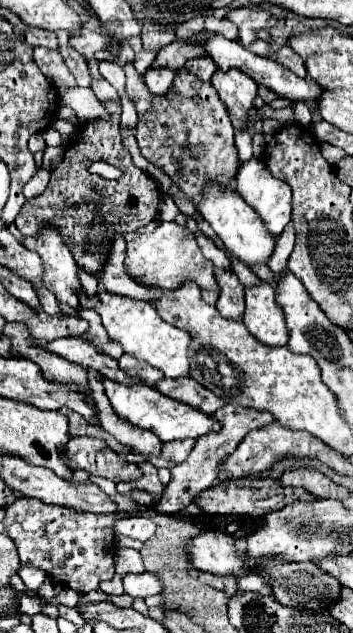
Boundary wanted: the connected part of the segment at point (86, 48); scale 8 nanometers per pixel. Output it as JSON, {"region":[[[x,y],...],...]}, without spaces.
{"region":[[[83,28],[79,34],[71,34],[69,42],[89,62],[93,62],[91,58],[97,50],[105,50],[105,36],[101,32],[93,32],[93,30],[87,30],[87,28]]]}

